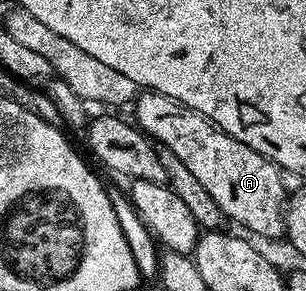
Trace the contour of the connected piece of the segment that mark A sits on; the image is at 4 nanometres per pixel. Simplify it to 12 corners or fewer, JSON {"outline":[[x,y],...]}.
{"outline":[[175,97],[131,110],[250,236],[285,235],[282,168]]}

